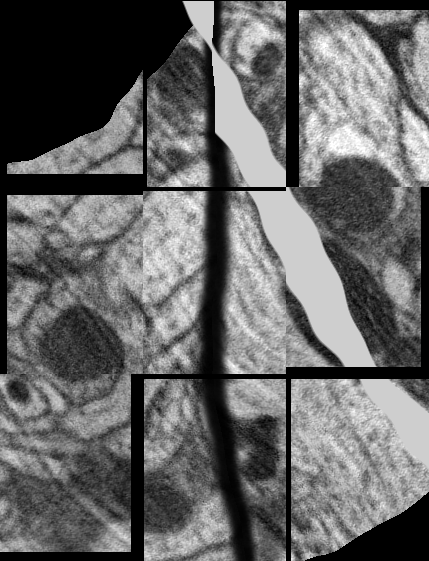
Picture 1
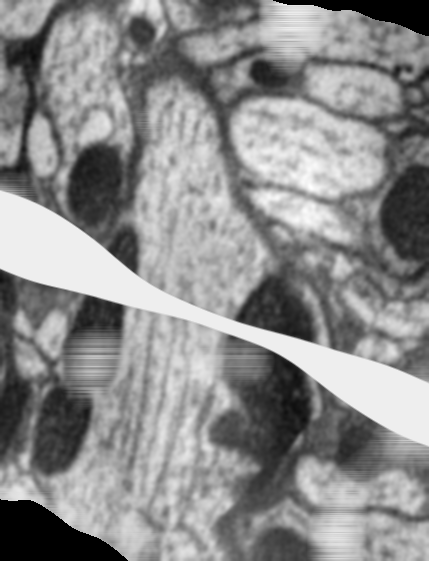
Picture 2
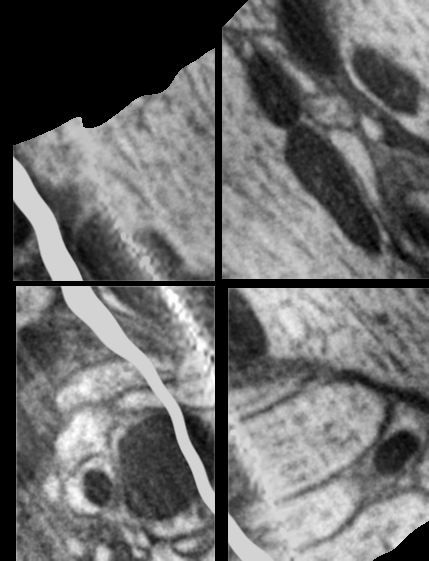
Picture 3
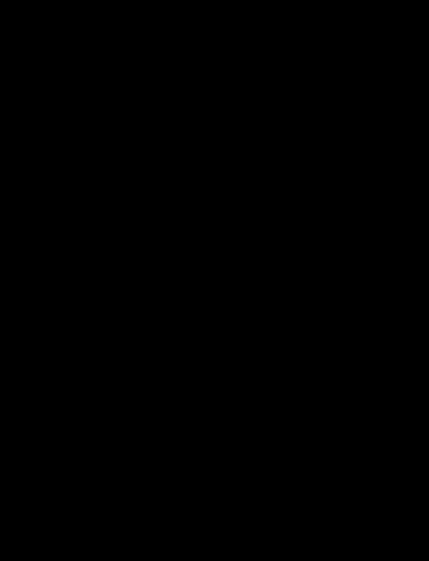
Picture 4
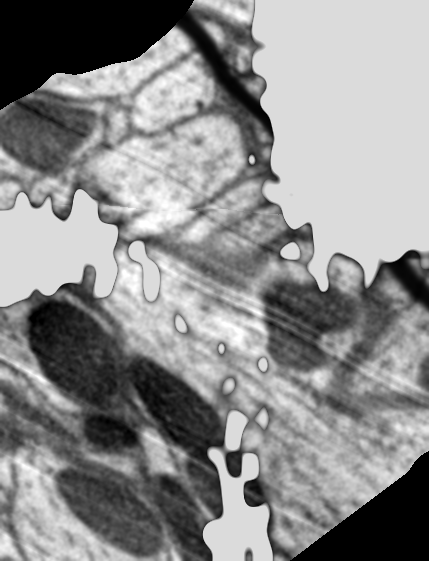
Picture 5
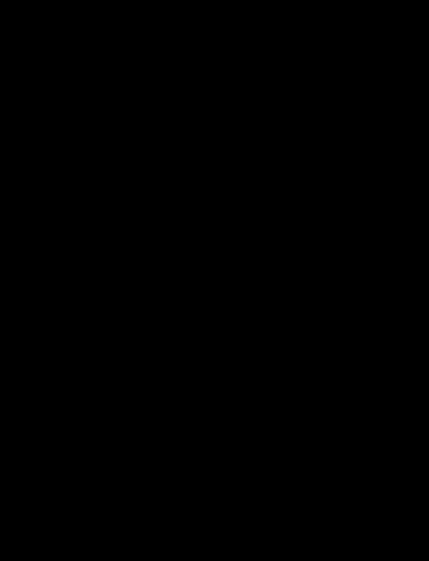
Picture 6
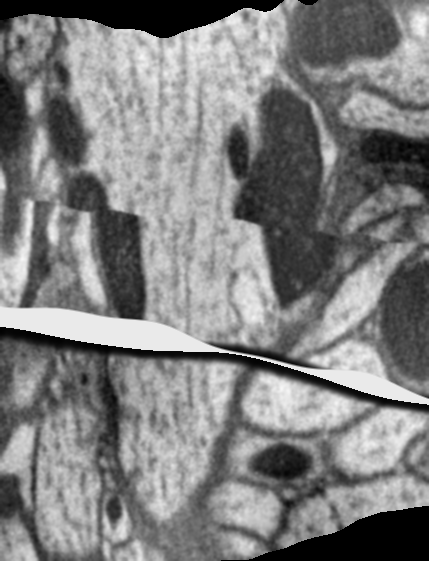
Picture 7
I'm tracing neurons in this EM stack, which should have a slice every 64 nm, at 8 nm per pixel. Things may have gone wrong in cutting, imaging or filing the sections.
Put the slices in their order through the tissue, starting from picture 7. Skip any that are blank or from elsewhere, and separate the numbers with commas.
7, 3, 2, 1, 5

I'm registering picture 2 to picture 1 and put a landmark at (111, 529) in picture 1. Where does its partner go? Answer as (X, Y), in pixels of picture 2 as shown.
(395, 478)

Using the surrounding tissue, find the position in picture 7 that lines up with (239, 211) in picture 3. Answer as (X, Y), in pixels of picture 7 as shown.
(171, 182)

